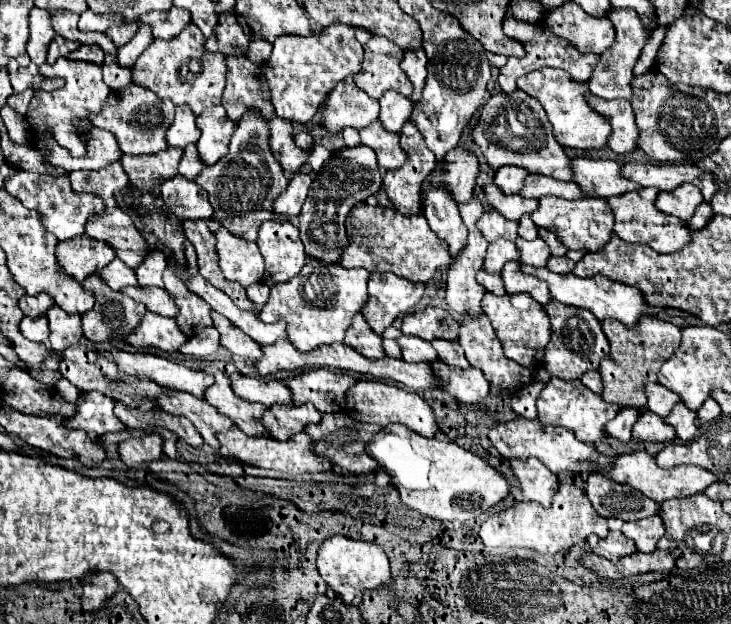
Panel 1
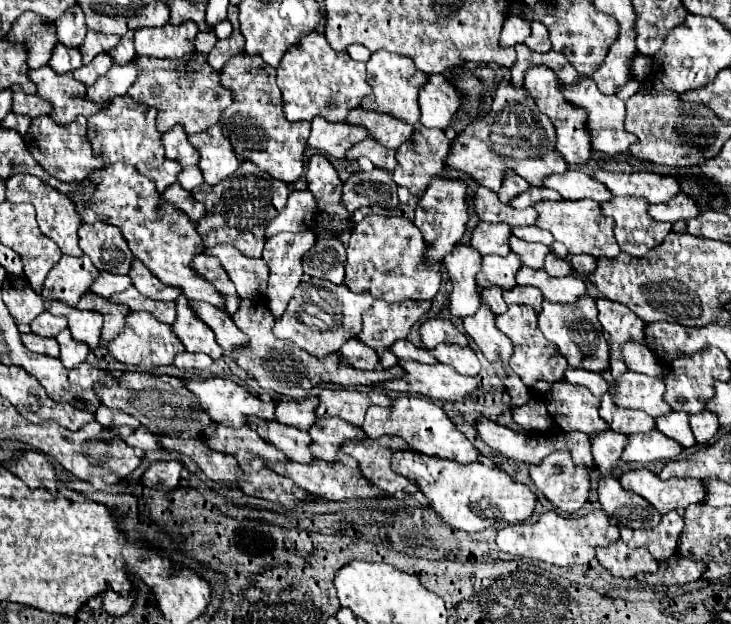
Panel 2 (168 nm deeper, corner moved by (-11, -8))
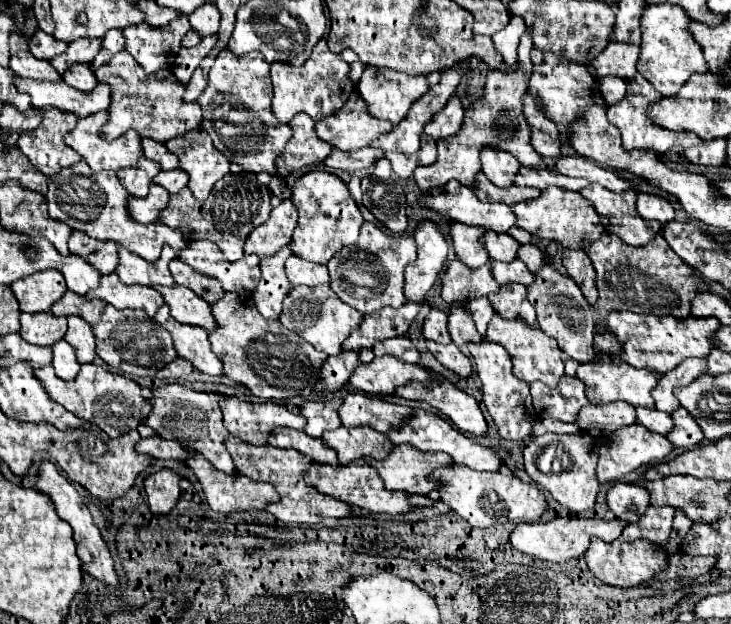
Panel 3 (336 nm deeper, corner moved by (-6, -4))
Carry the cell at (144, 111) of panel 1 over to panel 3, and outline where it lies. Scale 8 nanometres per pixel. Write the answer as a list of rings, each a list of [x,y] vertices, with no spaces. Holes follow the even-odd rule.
[[[106,110],[104,112],[96,112],[94,116],[88,116],[88,118],[80,118],[78,124],[74,126],[74,130],[70,130],[66,136],[64,136],[64,142],[76,150],[88,164],[90,168],[94,168],[96,172],[98,170],[118,170],[118,168],[130,168],[130,164],[136,164],[142,156],[142,146],[140,146],[140,136],[136,132],[126,132],[122,134],[118,140],[102,140],[98,136],[98,128],[102,128],[102,124],[106,124]]]

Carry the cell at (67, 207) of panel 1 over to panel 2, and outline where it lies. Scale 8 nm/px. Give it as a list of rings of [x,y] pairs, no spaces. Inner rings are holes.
[[[19,174],[19,176],[11,176],[7,180],[7,200],[9,202],[29,202],[35,206],[37,210],[37,222],[41,232],[51,238],[63,254],[67,256],[83,256],[83,250],[79,248],[79,236],[77,230],[81,226],[81,216],[77,212],[75,202],[69,198],[69,194],[63,194],[55,188],[51,188],[49,184],[43,184],[43,180],[39,180],[37,176],[31,174]]]

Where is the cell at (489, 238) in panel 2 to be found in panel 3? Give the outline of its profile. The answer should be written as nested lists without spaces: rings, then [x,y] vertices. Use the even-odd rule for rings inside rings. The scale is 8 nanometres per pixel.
[[[454,222],[454,224],[450,224],[450,236],[454,242],[456,258],[462,264],[466,264],[470,270],[476,270],[488,262],[488,256],[486,256],[482,244],[478,244],[478,240],[482,238],[480,228],[470,228],[466,224]]]

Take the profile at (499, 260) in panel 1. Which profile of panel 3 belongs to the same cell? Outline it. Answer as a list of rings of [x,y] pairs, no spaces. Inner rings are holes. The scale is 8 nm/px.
[[[452,260],[450,268],[442,276],[442,300],[452,304],[466,304],[468,300],[488,296],[490,292],[498,292],[498,284],[494,278],[490,278],[490,264],[484,264],[482,268],[470,270],[462,262]]]

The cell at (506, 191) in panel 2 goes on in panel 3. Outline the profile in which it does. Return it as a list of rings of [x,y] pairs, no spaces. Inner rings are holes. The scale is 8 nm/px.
[[[486,146],[480,152],[480,160],[482,160],[482,170],[492,184],[500,188],[512,186],[512,180],[518,174],[520,162],[514,156],[510,156],[510,152]]]

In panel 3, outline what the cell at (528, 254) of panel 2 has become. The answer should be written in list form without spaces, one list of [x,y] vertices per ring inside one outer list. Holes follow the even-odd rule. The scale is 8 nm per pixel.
[[[484,232],[480,242],[484,244],[488,256],[498,262],[514,260],[516,252],[520,248],[520,244],[514,238],[510,238],[508,234],[498,234],[498,232]]]

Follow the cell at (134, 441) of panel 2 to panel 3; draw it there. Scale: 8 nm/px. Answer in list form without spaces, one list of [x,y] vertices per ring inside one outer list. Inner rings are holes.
[[[160,436],[140,440],[138,452],[150,454],[150,456],[154,456],[154,458],[164,458],[164,460],[180,460],[180,462],[186,462],[186,460],[188,460],[188,448],[184,448],[184,446],[178,444],[178,442],[164,440],[164,438],[160,438]]]

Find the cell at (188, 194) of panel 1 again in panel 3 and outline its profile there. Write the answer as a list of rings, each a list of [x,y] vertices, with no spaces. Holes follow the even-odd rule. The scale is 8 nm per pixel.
[[[150,184],[148,196],[144,196],[144,198],[128,196],[128,214],[130,214],[130,218],[140,222],[140,224],[156,222],[158,212],[162,212],[162,208],[166,208],[168,196],[170,194],[162,188],[158,188],[158,184]]]

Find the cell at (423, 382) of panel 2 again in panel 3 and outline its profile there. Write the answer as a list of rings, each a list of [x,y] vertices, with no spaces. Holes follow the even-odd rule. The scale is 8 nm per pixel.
[[[394,356],[374,358],[370,364],[360,364],[350,376],[348,384],[366,394],[392,394],[408,380],[430,380],[428,370],[418,364],[402,364]]]

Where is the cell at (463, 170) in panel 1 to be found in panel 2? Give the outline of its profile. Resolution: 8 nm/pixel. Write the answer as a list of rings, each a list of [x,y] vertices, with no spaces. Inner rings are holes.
[[[435,178],[431,180],[427,192],[419,198],[419,204],[415,208],[415,224],[421,230],[423,238],[431,246],[427,252],[427,262],[443,262],[447,252],[463,238],[465,226],[469,220],[467,212],[467,182],[461,178]]]

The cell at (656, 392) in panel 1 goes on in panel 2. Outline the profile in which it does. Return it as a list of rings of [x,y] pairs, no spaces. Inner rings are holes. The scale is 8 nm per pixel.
[[[625,372],[619,380],[609,382],[609,392],[615,404],[623,408],[645,410],[649,416],[665,416],[671,408],[665,404],[665,384],[661,378],[651,378],[637,372]]]

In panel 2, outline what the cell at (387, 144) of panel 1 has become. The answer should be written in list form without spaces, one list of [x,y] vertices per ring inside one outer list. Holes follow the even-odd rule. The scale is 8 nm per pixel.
[[[369,136],[367,140],[355,144],[351,148],[351,152],[347,152],[347,158],[349,160],[357,160],[361,156],[367,156],[377,168],[383,168],[383,170],[393,170],[397,168],[397,158],[395,158],[397,150],[391,150],[391,148],[385,148],[379,140],[375,140],[373,136]]]

